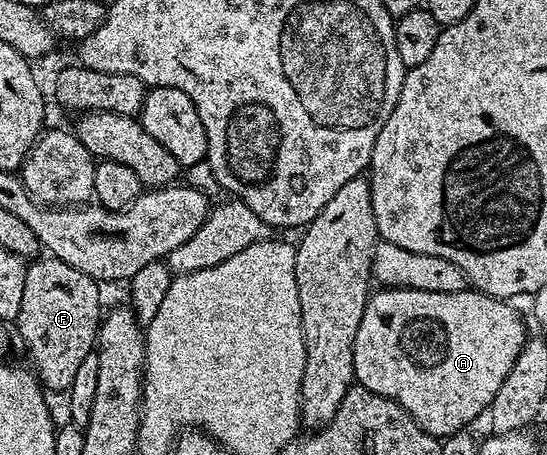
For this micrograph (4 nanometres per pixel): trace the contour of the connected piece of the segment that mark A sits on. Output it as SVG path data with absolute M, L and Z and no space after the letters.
M380 288L367 298L361 327L353 347L355 381L377 395L393 399L429 435L448 437L460 432L474 417L490 410L493 395L505 383L505 375L517 363L529 330L523 326L514 304L478 291L430 293L416 289Z

